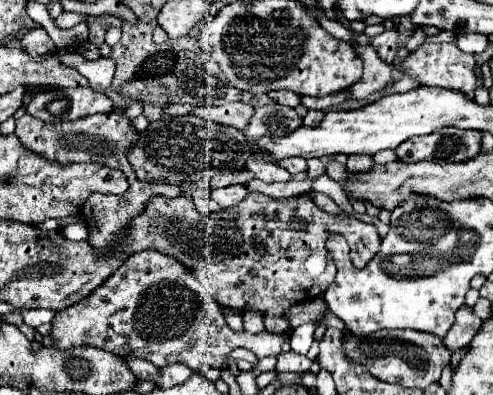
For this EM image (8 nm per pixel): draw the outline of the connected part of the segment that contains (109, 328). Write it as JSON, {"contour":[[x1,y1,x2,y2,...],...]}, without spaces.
{"contour":[[145,249,139,253,133,253,109,279,103,281,89,297,83,301,65,307,57,311,53,317,51,325,51,339,53,339,53,349,73,349,73,347,97,347,103,351,109,351,117,357,135,357,135,359,145,359,153,363,155,367,165,367,171,363,183,363,191,371,199,371,203,365,217,367,221,369,225,365,227,355,237,349,249,349,257,357,269,357,269,355,279,355,283,341,289,339,287,333,269,333,263,331,259,335,251,335,247,331,235,333,231,327,225,323,225,317,221,313,221,307,215,299,195,291,201,289,199,279,185,267,181,265,175,257,169,257,161,251,155,249]]}

